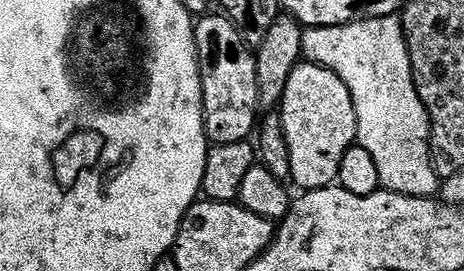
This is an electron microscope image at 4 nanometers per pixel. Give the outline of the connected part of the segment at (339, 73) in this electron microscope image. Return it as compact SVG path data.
M399 18L360 19L333 27L309 27L303 32L303 54L313 63L330 69L346 85L352 98L352 108L356 114L355 138L359 146L370 153L380 178L381 188L397 193L432 193L438 184L432 167L429 147L428 111L416 92L416 82L412 76L412 62L408 56L408 42L404 40L404 29Z

